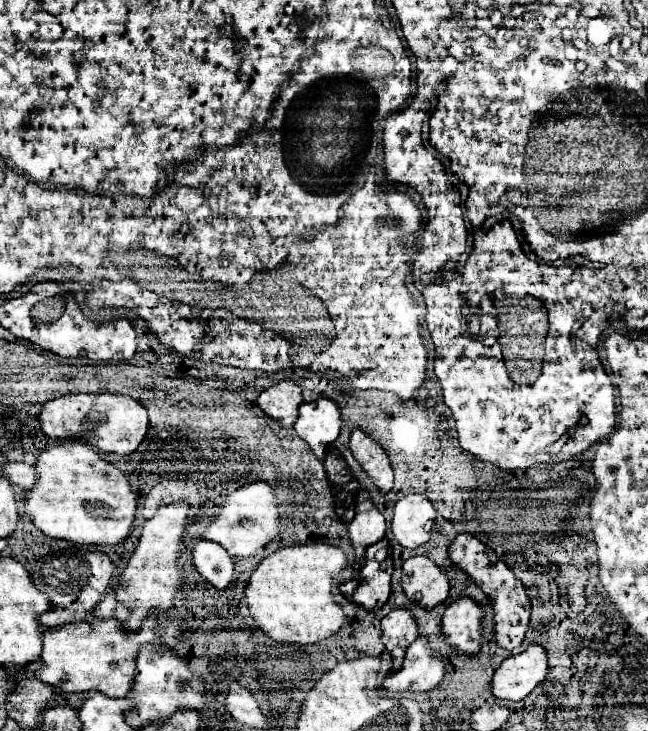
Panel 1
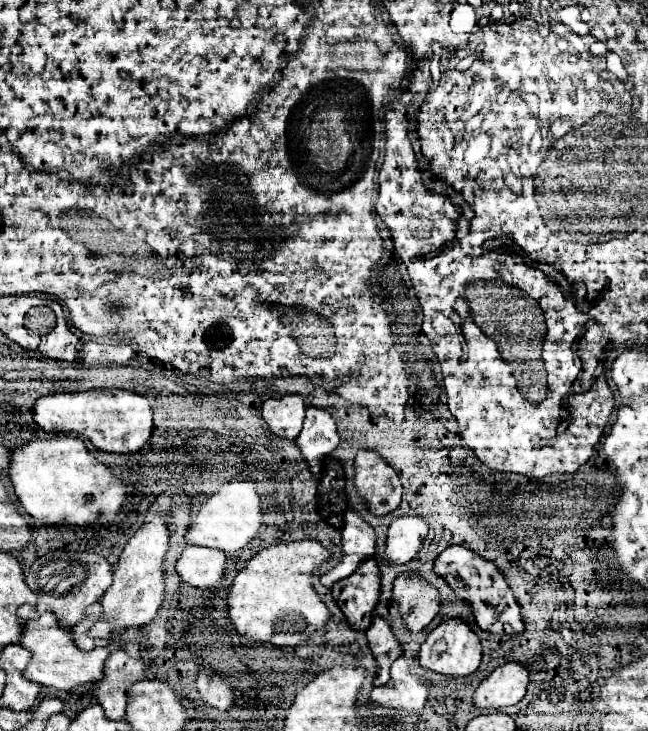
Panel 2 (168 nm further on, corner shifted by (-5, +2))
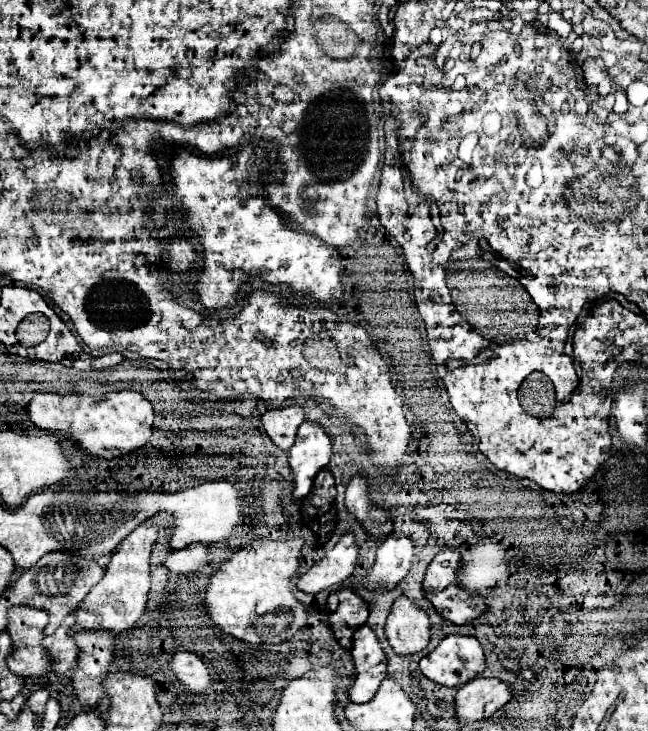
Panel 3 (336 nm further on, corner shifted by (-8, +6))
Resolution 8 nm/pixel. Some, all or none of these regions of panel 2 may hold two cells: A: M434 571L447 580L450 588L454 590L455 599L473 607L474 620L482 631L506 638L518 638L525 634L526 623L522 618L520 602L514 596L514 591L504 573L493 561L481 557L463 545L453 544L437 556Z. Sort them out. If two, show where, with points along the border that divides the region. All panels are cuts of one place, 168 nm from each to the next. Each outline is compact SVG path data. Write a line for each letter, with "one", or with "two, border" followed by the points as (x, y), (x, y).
A: one

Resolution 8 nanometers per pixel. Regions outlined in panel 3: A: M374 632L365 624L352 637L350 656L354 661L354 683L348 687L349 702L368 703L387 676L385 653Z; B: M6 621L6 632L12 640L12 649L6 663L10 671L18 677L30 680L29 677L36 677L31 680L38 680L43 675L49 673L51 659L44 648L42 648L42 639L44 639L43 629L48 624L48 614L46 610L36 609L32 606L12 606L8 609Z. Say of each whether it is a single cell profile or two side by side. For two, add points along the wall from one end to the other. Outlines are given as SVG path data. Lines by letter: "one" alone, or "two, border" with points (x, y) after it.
A: one
B: one

